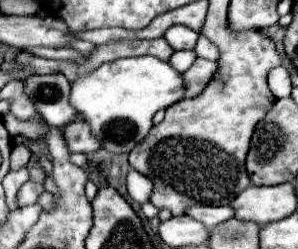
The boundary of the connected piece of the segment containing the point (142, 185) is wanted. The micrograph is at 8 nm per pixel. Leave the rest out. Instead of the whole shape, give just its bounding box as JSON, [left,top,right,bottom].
[127,169,153,203]

